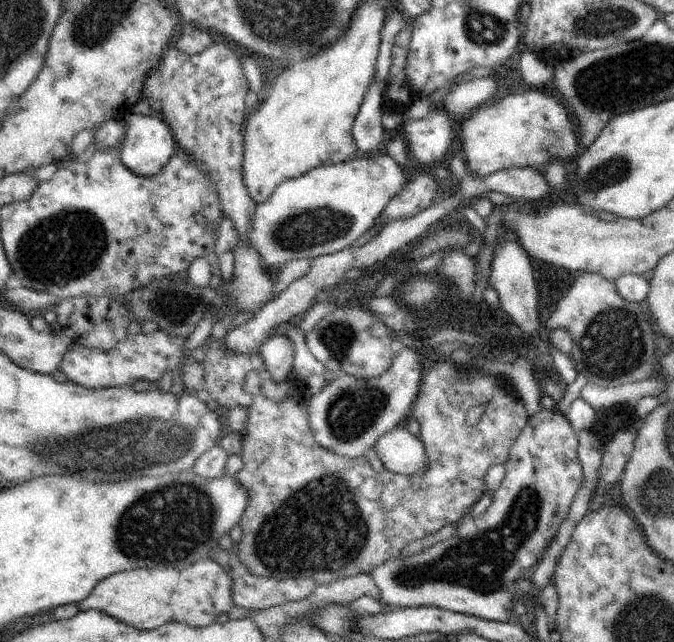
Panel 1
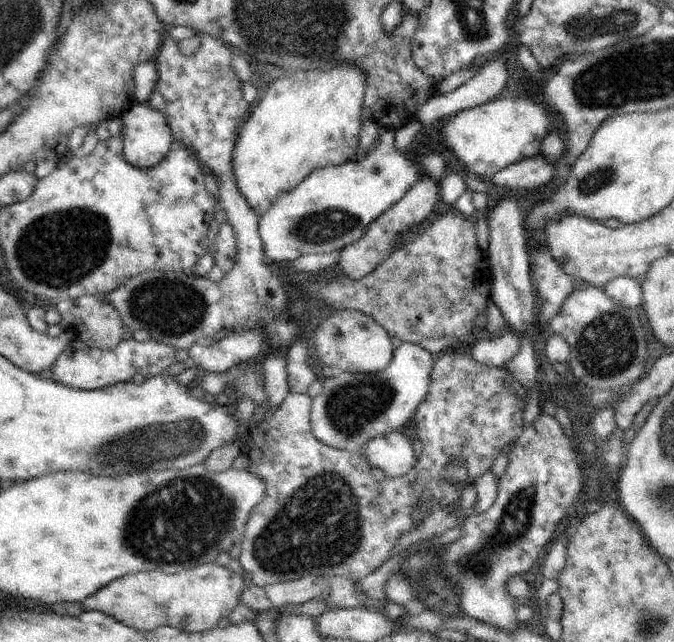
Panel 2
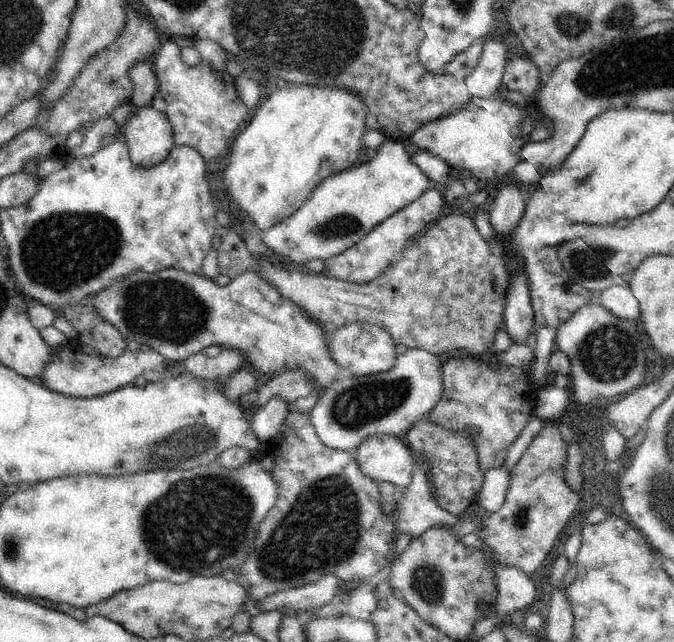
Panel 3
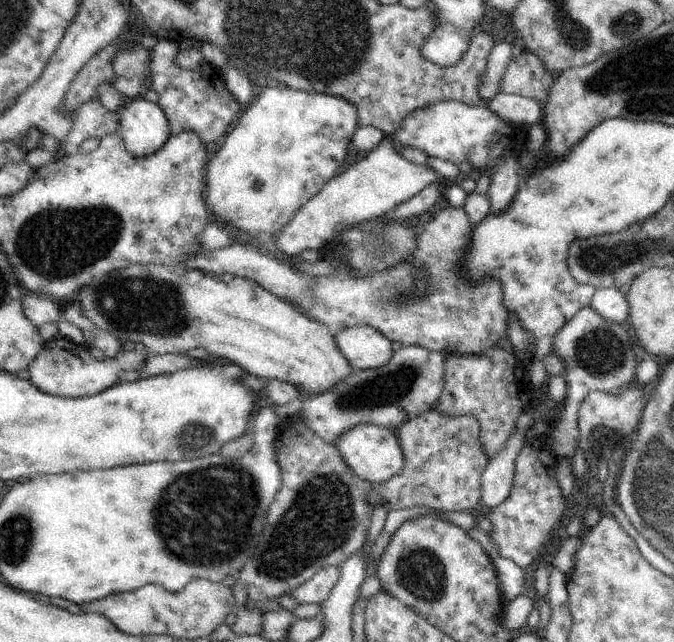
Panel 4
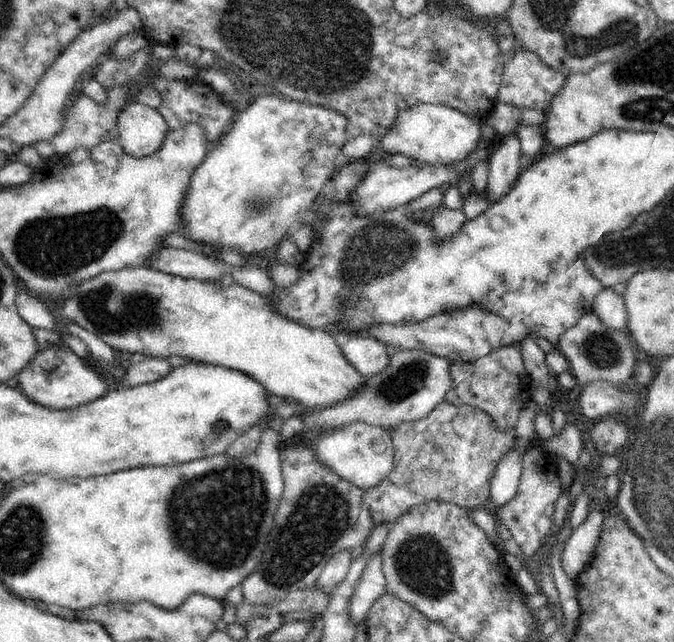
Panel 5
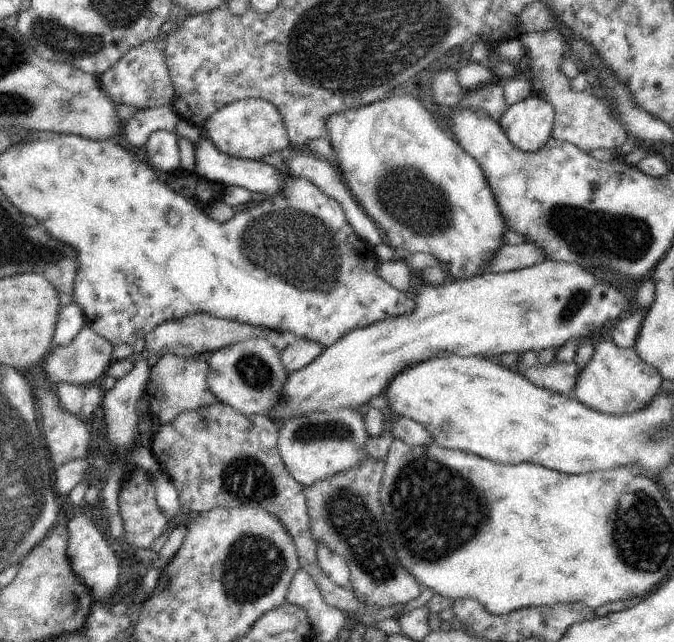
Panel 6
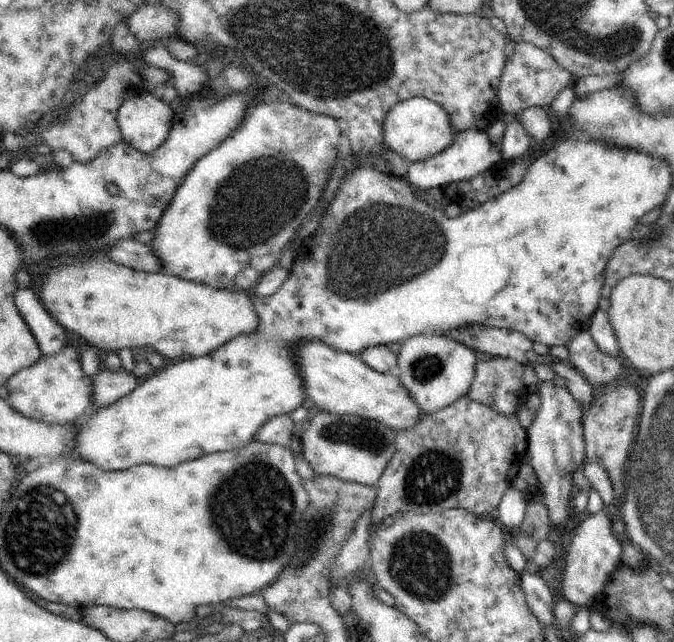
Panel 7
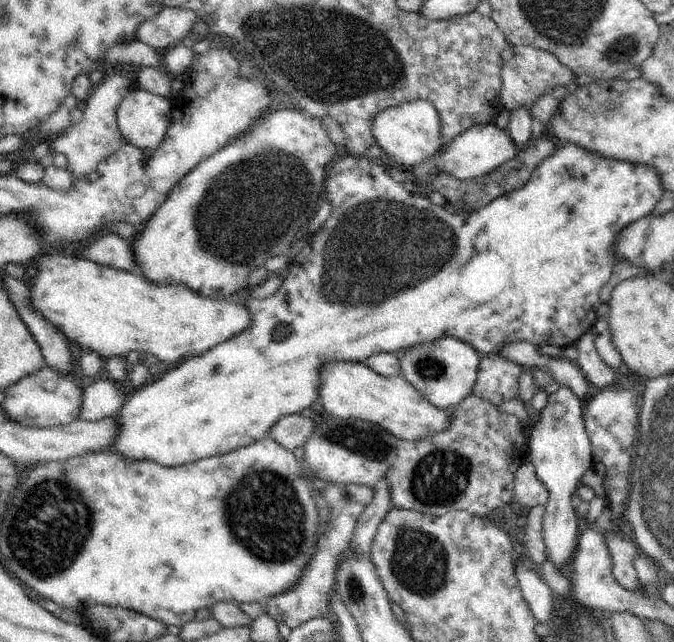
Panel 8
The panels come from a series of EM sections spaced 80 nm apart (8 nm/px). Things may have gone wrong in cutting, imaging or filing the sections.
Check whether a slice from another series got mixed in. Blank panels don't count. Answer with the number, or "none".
none

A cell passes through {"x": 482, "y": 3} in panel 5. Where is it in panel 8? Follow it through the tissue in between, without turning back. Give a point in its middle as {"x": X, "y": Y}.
{"x": 447, "y": 1}

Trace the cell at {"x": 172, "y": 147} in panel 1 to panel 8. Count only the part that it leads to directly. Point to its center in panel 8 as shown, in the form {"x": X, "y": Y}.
{"x": 145, "y": 120}

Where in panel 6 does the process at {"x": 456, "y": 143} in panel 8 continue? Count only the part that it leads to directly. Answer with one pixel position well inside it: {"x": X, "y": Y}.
{"x": 254, "y": 176}

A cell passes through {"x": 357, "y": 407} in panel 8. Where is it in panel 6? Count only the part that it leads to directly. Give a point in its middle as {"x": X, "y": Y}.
{"x": 537, "y": 309}

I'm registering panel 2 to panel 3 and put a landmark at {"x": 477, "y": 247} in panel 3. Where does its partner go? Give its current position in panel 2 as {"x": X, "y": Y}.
{"x": 473, "y": 242}

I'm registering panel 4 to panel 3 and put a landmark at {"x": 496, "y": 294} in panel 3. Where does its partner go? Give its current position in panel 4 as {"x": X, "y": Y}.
{"x": 492, "y": 289}

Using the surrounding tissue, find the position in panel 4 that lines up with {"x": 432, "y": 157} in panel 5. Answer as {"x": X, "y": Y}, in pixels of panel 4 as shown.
{"x": 435, "y": 152}

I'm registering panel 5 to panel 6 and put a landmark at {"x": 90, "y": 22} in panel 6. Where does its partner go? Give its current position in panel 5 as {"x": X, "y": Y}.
{"x": 580, "y": 27}

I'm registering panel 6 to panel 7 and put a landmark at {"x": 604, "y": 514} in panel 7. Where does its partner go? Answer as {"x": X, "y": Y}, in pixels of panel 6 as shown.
{"x": 69, "y": 514}

